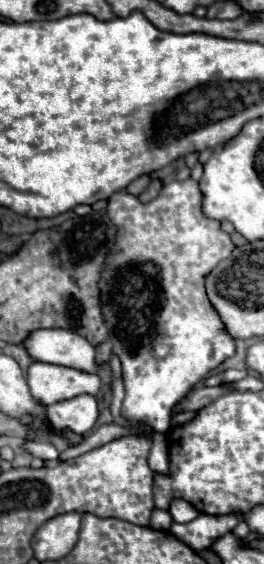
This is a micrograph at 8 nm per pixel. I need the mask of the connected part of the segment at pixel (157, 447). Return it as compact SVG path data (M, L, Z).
M155 434L149 454L149 468L155 472L167 472L169 460L167 460L167 446L165 446L165 434Z

